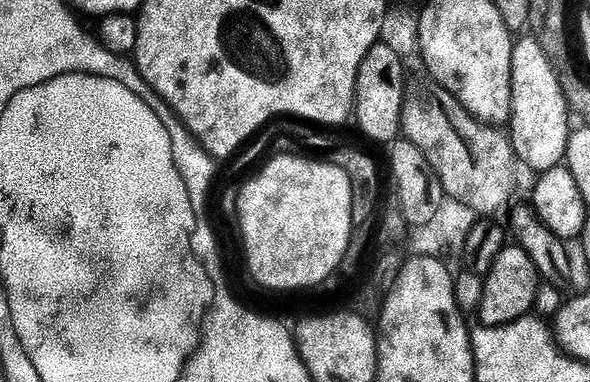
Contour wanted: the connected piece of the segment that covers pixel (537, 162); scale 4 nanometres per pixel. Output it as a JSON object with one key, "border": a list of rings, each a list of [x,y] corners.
{"border":[[[520,37],[512,49],[512,113],[510,138],[521,164],[535,173],[561,166],[568,154],[570,110],[560,88],[559,78],[535,37]]]}

